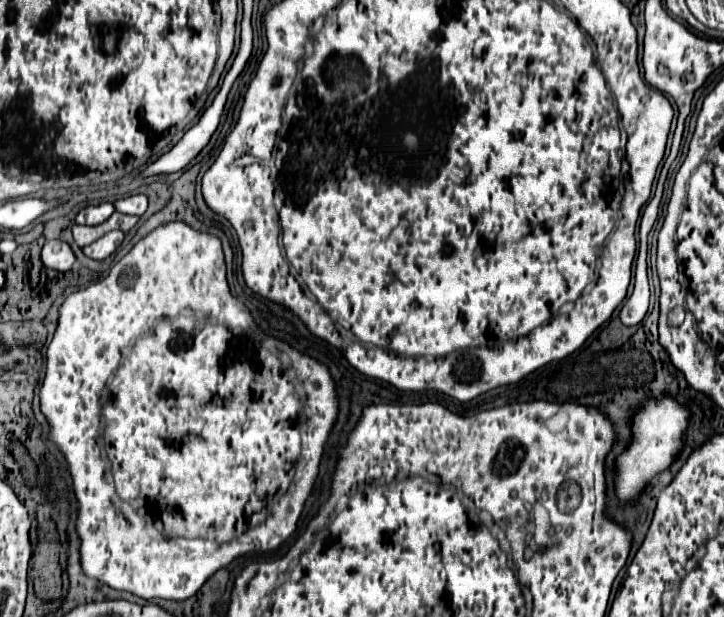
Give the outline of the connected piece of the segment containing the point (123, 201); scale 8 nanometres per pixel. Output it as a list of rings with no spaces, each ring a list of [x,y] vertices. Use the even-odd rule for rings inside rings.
[[[135,194],[135,196],[127,196],[127,198],[119,198],[113,202],[115,210],[121,214],[131,214],[131,216],[141,216],[147,210],[147,196],[143,194]]]

